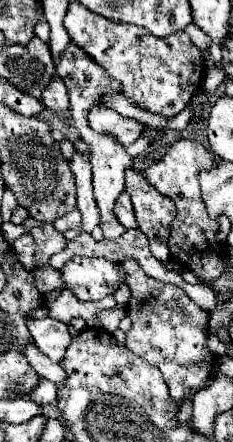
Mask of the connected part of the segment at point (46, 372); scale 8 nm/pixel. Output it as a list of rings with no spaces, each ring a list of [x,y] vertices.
[[[33,343],[27,345],[25,357],[27,357],[29,365],[39,373],[39,377],[43,377],[43,379],[55,383],[57,389],[63,389],[63,387],[65,387],[67,373],[63,371],[63,367],[51,363],[51,361],[47,361],[47,357],[43,357],[43,353],[39,353],[39,349],[37,349]]]

